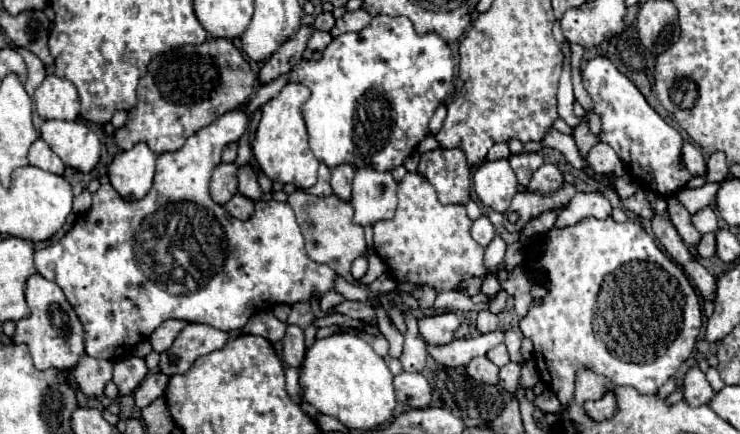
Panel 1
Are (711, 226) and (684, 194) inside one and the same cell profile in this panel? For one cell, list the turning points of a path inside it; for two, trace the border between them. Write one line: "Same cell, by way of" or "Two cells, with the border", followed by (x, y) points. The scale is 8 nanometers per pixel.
Two cells, with the border (692, 215), (697, 214), (697, 212), (703, 211), (710, 205), (713, 205)

